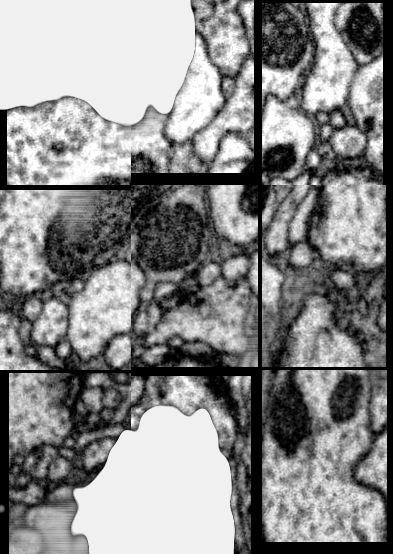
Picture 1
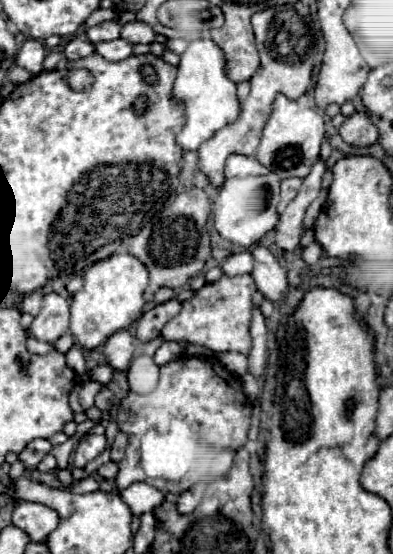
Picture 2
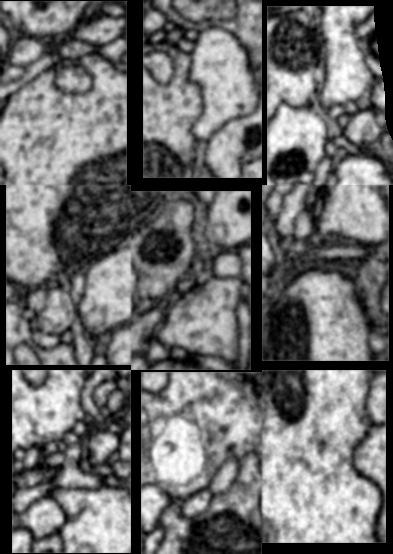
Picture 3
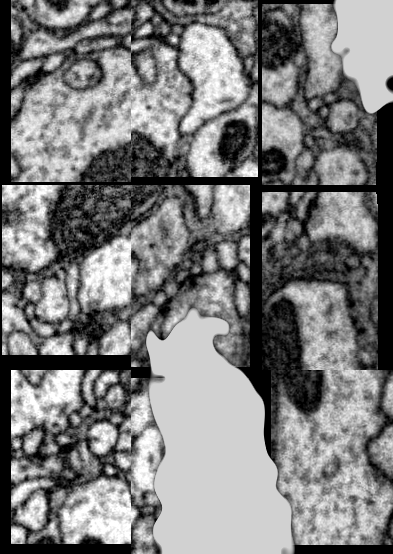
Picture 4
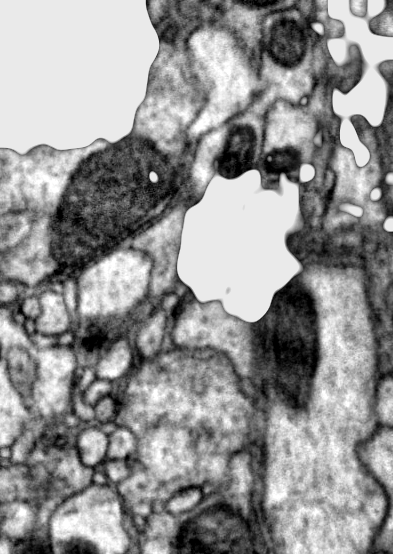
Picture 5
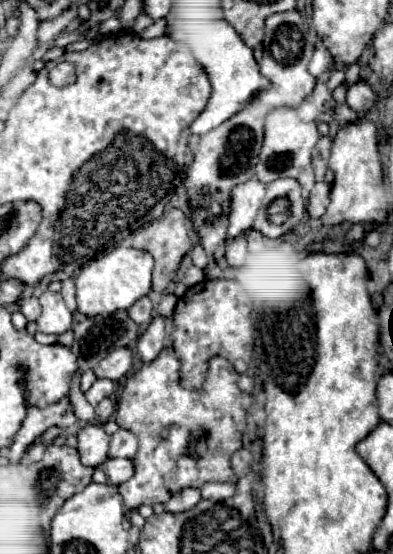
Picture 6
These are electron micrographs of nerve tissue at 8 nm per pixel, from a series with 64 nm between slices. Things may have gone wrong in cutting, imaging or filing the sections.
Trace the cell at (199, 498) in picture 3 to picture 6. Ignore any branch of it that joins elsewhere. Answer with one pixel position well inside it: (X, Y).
(188, 499)

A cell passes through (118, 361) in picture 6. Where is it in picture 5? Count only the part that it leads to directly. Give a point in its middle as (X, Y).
(116, 364)

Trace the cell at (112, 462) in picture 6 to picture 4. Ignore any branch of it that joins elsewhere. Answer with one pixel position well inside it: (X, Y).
(125, 462)

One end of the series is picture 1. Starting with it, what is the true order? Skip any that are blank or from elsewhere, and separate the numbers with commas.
1, 2, 3, 4, 5, 6

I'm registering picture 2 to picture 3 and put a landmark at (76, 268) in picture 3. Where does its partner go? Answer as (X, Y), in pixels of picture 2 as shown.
(71, 273)

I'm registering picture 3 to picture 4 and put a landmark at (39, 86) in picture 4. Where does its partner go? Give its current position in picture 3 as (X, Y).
(25, 90)

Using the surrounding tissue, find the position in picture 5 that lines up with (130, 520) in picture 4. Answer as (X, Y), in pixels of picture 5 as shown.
(119, 530)

